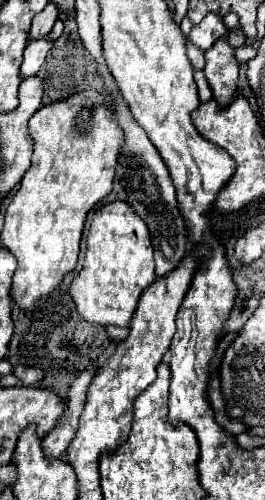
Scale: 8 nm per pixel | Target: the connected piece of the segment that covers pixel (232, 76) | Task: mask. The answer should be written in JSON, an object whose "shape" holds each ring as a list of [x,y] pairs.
{"shape":[[[219,38],[213,48],[205,50],[205,76],[213,90],[213,100],[219,106],[229,106],[237,90],[239,62],[227,38]]]}

